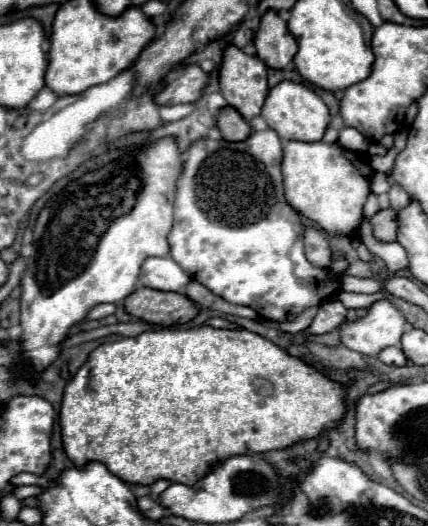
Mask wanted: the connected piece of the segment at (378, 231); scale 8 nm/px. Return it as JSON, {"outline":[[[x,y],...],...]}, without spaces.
{"outline":[[[387,207],[387,209],[379,209],[373,217],[371,217],[371,225],[373,225],[373,235],[379,241],[395,241],[397,237],[397,211]]]}

